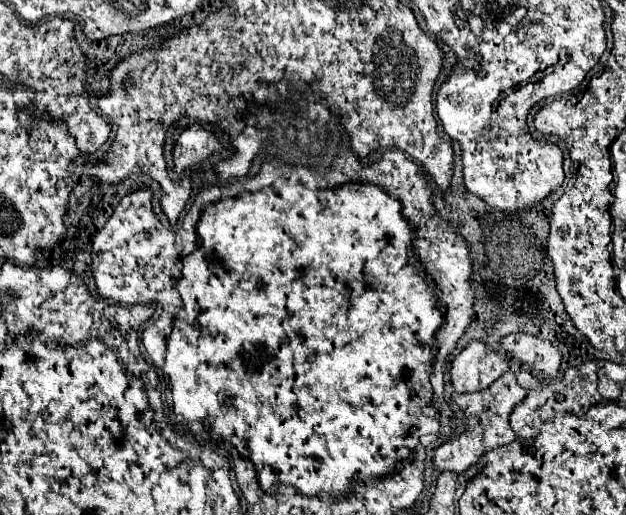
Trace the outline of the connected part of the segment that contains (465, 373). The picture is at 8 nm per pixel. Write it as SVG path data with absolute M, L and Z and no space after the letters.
M472 341L462 353L454 357L450 367L450 381L456 393L474 393L488 389L506 371L506 357L486 349L482 341Z

